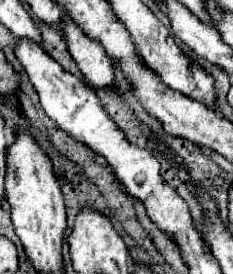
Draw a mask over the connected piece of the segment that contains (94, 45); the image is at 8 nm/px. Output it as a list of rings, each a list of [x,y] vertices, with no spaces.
[[[69,18],[65,20],[63,34],[69,42],[71,56],[75,58],[77,66],[85,74],[85,80],[95,88],[103,88],[103,86],[111,88],[113,86],[113,62],[105,54],[103,46],[99,46],[99,42],[95,40],[89,40]]]

